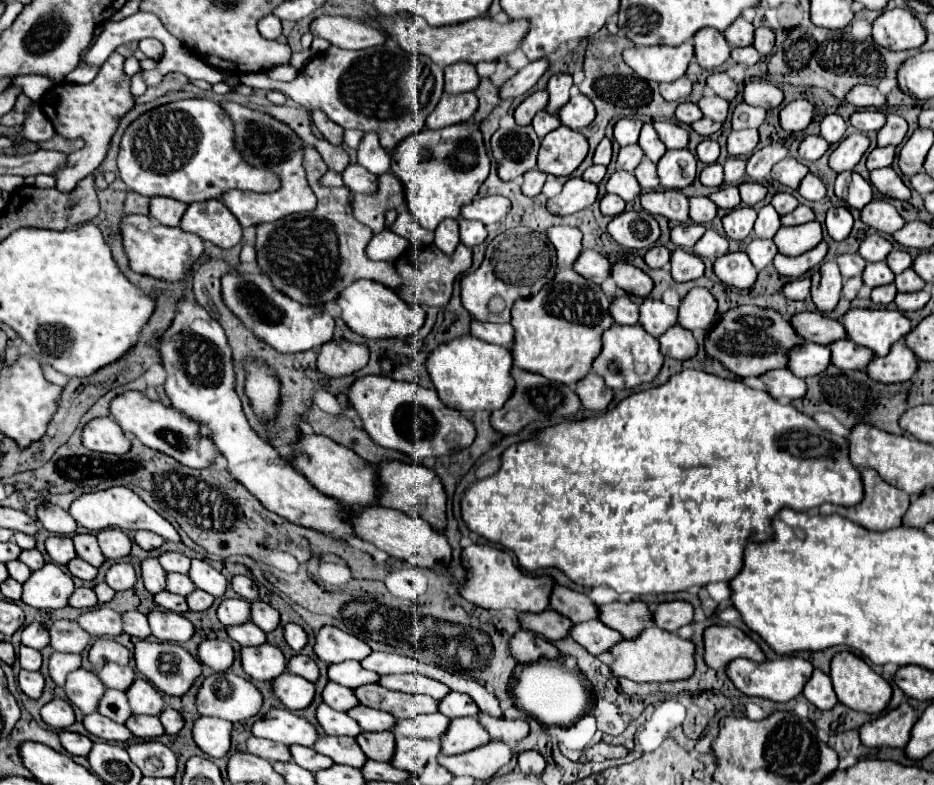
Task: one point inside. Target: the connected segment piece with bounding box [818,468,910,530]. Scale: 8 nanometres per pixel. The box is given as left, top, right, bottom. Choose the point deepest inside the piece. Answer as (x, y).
(882, 507)

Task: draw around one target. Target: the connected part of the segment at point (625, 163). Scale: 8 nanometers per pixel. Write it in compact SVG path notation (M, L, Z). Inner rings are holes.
M638 144L624 146L624 148L620 148L618 158L616 158L618 168L622 168L622 170L626 170L626 172L632 172L632 170L640 164L642 156L644 156L644 152L642 152L642 148L640 148Z

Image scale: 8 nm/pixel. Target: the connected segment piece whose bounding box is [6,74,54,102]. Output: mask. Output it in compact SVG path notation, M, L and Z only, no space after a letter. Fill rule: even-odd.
M26 74L26 76L14 76L12 80L10 80L10 86L6 88L6 90L10 90L10 88L20 88L20 92L22 94L26 94L30 100L34 100L34 102L38 102L50 88L54 86L54 80L52 78L48 78L48 76L40 76L40 74Z

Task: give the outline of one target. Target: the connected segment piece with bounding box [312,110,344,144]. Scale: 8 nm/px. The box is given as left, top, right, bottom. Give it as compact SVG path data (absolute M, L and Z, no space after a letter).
M314 110L312 112L312 120L314 124L318 126L318 130L324 134L324 138L332 144L342 144L342 134L344 134L344 128L334 124L322 110Z

